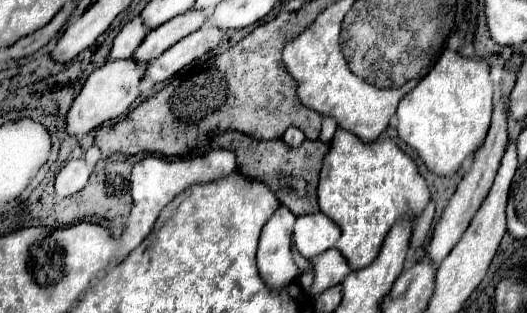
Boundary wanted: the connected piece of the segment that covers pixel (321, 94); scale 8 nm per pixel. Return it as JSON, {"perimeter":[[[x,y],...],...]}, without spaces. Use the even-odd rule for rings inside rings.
{"perimeter":[[[316,19],[304,33],[284,47],[284,65],[298,83],[300,101],[320,111],[324,117],[334,117],[342,129],[352,131],[364,141],[376,141],[388,127],[390,117],[396,113],[400,99],[410,87],[396,87],[396,91],[380,91],[352,75],[340,49],[340,35],[336,35],[336,19]]]}

